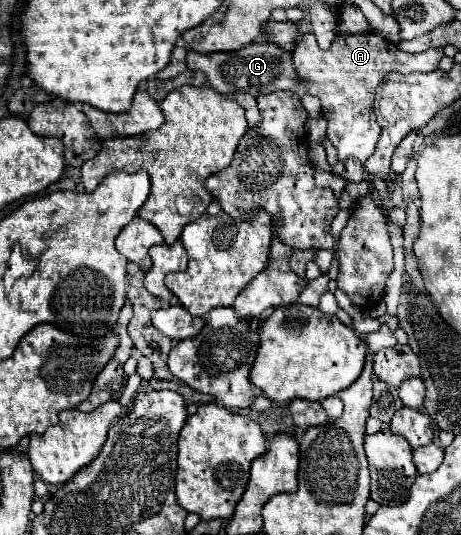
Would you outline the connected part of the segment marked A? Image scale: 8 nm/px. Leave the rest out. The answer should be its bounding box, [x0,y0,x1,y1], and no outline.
[292,30,444,162]

